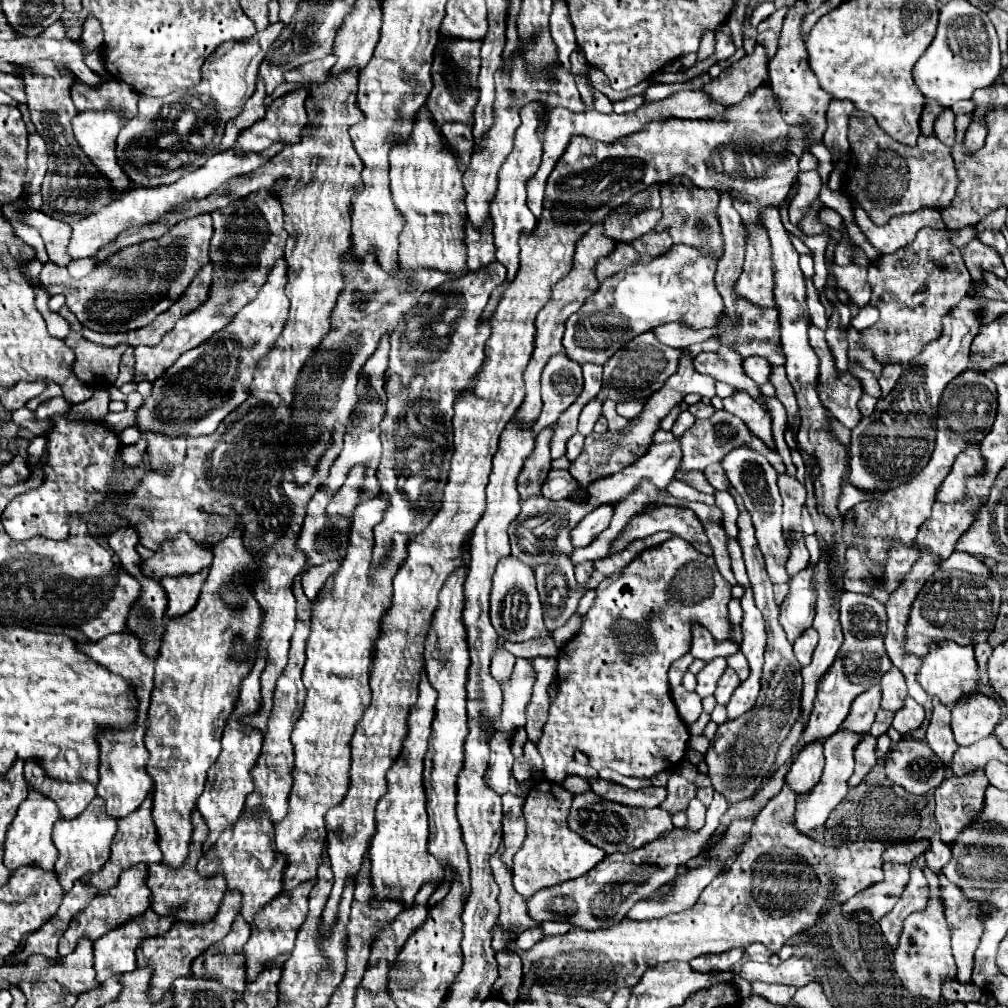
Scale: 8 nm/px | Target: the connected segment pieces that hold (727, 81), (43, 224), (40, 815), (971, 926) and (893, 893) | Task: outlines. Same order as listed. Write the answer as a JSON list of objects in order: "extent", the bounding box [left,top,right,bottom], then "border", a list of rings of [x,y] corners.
[{"extent":[702,45,768,105],"border":[[[756,45],[754,53],[742,57],[740,61],[732,63],[726,71],[722,71],[714,81],[704,85],[702,89],[708,91],[714,99],[722,105],[734,105],[744,99],[746,93],[754,91],[768,75],[768,55],[764,45]]]},{"extent":[24,209,72,267],"border":[[[28,209],[28,211],[24,211],[24,223],[32,225],[40,231],[40,235],[46,243],[46,251],[48,251],[50,261],[54,261],[60,267],[70,263],[70,259],[68,259],[68,239],[70,239],[72,227],[66,221],[44,215],[42,211]]]},{"extent":[4,791,58,873],"border":[[[30,791],[26,801],[20,805],[12,825],[8,827],[6,843],[4,843],[4,865],[14,873],[18,867],[40,867],[44,871],[54,871],[54,861],[58,857],[56,847],[52,843],[52,827],[58,821],[56,803],[38,795],[38,791]]]},{"extent":[942,883,982,983],"border":[[[954,883],[948,889],[942,889],[942,903],[948,927],[952,929],[952,951],[958,967],[956,977],[962,983],[970,983],[972,981],[970,973],[974,967],[974,951],[982,935],[982,923],[978,921],[976,903],[966,899]]]},{"extent":[842,863,910,921],"border":[[[886,863],[884,865],[884,881],[874,883],[872,887],[866,887],[860,891],[860,895],[854,895],[844,907],[842,913],[846,919],[850,919],[858,911],[868,911],[874,921],[884,917],[892,911],[896,901],[900,899],[906,883],[910,877],[910,865],[896,865]]]}]

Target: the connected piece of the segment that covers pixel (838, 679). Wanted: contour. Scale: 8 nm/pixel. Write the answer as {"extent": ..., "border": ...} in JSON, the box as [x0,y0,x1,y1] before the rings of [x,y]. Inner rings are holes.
{"extent":[792,591,892,755],"border":[[[844,591],[840,599],[840,625],[844,633],[844,643],[836,655],[836,661],[832,663],[828,673],[818,683],[818,695],[814,701],[814,709],[810,713],[806,731],[800,743],[794,747],[792,755],[796,755],[802,749],[802,745],[810,741],[826,739],[834,735],[840,723],[846,719],[852,701],[860,693],[880,683],[882,675],[888,673],[888,669],[892,667],[888,653],[884,651],[884,631],[886,631],[886,611],[884,609],[886,607],[882,603],[878,603],[876,599],[868,595],[856,595],[856,593]]]}

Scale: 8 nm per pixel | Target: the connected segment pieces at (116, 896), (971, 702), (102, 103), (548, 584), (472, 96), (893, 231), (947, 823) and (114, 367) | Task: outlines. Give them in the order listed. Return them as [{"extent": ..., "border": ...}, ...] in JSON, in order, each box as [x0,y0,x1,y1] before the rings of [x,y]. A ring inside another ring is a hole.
[{"extent":[58,865,150,955],"border":[[[140,865],[140,867],[132,867],[128,871],[124,871],[124,875],[120,875],[120,883],[116,887],[112,887],[112,891],[104,893],[104,895],[96,895],[92,899],[92,903],[80,911],[76,915],[76,919],[72,919],[70,927],[66,929],[66,933],[62,935],[60,939],[60,945],[58,945],[58,953],[60,955],[70,955],[78,943],[78,939],[90,939],[90,941],[96,941],[100,939],[104,933],[128,923],[130,919],[136,919],[138,915],[146,913],[148,907],[150,907],[150,901],[148,901],[148,887],[144,885],[144,877],[146,877],[146,867]]]},{"extent":[952,695,1002,745],"border":[[[974,695],[952,707],[952,733],[958,745],[972,745],[988,735],[1000,723],[1002,705],[996,697]]]},{"extent":[70,79,138,119],"border":[[[116,79],[100,83],[98,87],[90,87],[82,81],[74,81],[70,87],[70,95],[78,111],[88,111],[88,109],[100,111],[100,109],[124,107],[124,113],[128,115],[128,119],[136,115],[136,103],[138,103],[136,91],[132,91],[132,87]]]},{"extent":[534,557,582,631],"border":[[[570,557],[550,559],[548,565],[538,565],[534,571],[544,609],[544,623],[548,631],[554,631],[566,625],[566,621],[576,613],[582,587],[574,579],[574,565],[570,563]]]},{"extent":[426,41,480,125],"border":[[[456,41],[456,43],[448,43],[444,51],[434,55],[434,63],[436,63],[432,67],[434,87],[426,99],[426,107],[432,113],[432,119],[436,121],[436,125],[442,125],[446,121],[468,123],[472,119],[472,111],[476,109],[476,99],[480,97],[480,89],[470,85],[468,75],[478,75],[478,67],[480,67],[478,53],[480,53],[480,43]]]},{"extent":[852,199,946,253],"border":[[[852,199],[852,209],[856,225],[880,253],[892,253],[900,247],[906,247],[916,239],[916,233],[922,227],[946,229],[940,211],[916,211],[912,215],[896,215],[887,224],[878,226],[868,219],[866,211],[858,203],[854,203],[854,199]]]},{"extent":[934,769,988,845],"border":[[[984,769],[968,775],[950,775],[934,791],[936,821],[940,825],[940,839],[948,845],[958,841],[958,833],[978,817],[988,785]]]},{"extent":[64,319,128,387],"border":[[[74,319],[70,321],[70,333],[64,339],[66,345],[76,353],[76,361],[72,365],[72,373],[94,387],[110,387],[118,375],[118,363],[128,345],[120,347],[98,347],[96,343],[88,343],[82,339],[84,325]]]}]

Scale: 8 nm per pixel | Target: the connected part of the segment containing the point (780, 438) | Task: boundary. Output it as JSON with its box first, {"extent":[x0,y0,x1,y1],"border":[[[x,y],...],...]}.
{"extent":[764,397,796,477],"border":[[[764,397],[764,399],[766,399],[766,403],[768,403],[770,417],[772,417],[772,421],[774,421],[774,433],[772,433],[772,435],[774,435],[776,451],[782,455],[782,459],[784,459],[784,463],[786,463],[788,475],[796,477],[796,467],[794,467],[794,463],[792,463],[792,453],[790,453],[786,441],[784,441],[784,431],[786,431],[786,409],[784,409],[784,405],[782,405],[776,397],[774,397],[774,399]]]}

